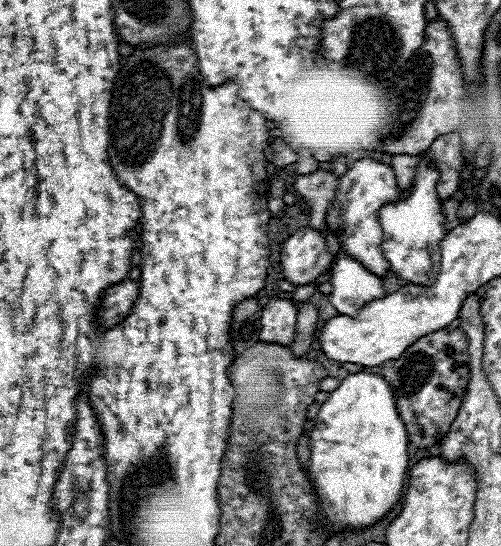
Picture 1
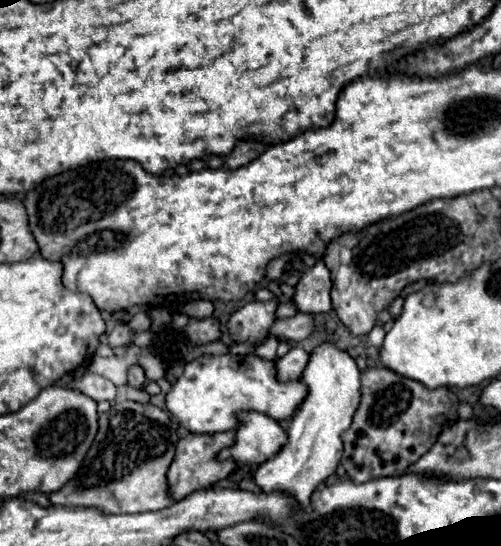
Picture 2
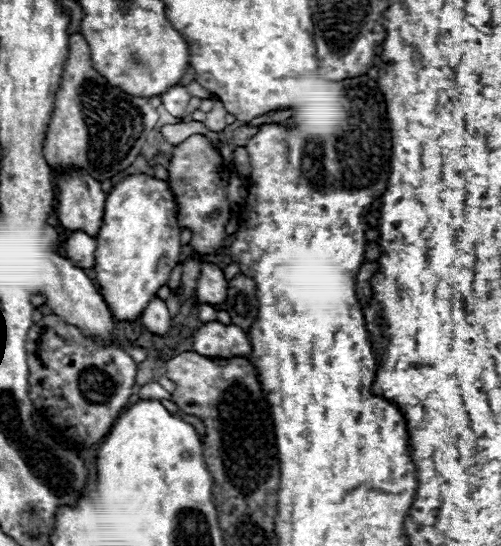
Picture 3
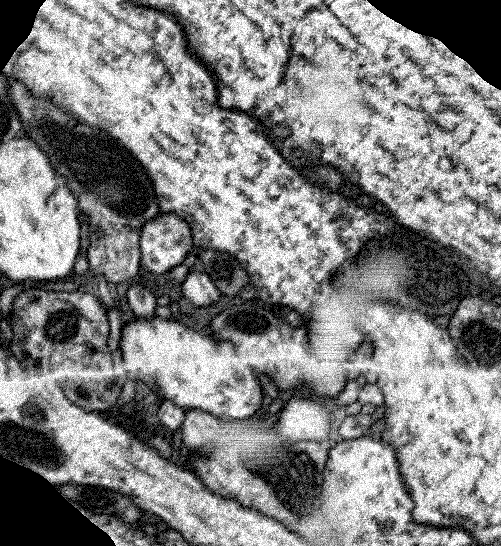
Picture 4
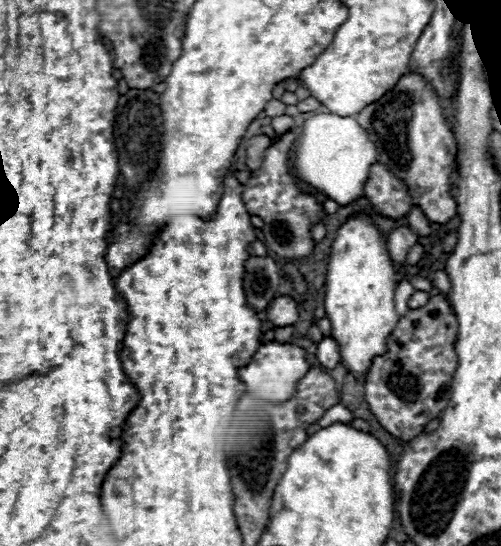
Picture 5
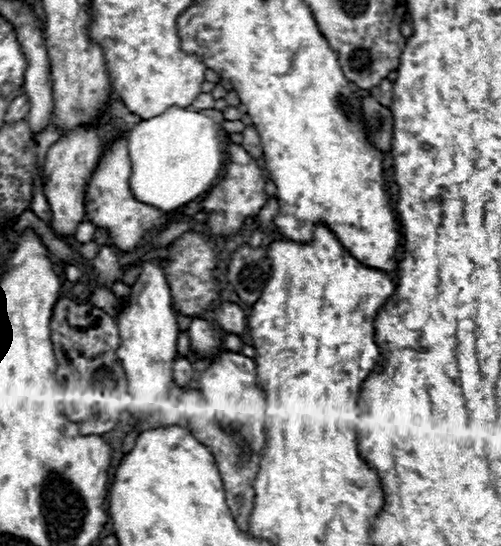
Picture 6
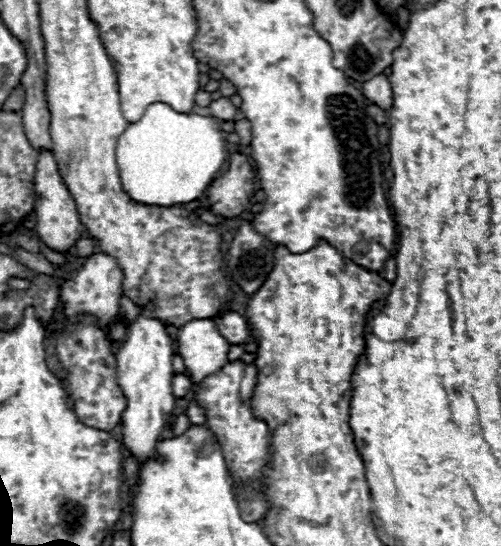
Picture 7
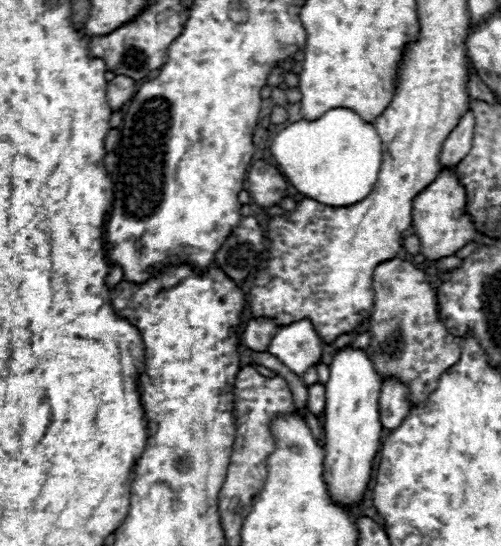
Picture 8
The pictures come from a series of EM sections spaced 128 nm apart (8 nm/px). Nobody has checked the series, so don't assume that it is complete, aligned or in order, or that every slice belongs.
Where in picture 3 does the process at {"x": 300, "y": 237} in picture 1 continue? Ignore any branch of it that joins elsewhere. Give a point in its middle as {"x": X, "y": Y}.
{"x": 210, "y": 289}

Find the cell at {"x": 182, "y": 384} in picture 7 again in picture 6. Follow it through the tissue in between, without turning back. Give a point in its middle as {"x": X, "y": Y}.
{"x": 182, "y": 370}

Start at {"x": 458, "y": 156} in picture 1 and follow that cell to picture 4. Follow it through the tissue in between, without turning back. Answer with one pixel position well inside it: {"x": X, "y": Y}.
{"x": 199, "y": 428}

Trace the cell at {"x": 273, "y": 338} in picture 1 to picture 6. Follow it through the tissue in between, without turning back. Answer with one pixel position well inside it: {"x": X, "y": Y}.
{"x": 230, "y": 386}

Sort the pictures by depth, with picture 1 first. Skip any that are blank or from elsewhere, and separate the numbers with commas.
1, 2, 3, 4, 5, 6, 7, 8

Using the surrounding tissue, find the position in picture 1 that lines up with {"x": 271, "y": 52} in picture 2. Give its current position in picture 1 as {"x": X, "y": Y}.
{"x": 39, "y": 342}

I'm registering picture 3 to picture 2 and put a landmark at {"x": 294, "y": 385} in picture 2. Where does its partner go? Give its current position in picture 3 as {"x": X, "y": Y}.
{"x": 131, "y": 292}

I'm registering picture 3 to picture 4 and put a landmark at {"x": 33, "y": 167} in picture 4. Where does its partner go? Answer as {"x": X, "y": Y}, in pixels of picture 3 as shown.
{"x": 206, "y": 505}

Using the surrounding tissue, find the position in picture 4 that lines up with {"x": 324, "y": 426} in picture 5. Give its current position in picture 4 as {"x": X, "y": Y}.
{"x": 78, "y": 239}

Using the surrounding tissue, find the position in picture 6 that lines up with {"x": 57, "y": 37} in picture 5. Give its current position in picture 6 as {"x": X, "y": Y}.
{"x": 449, "y": 38}

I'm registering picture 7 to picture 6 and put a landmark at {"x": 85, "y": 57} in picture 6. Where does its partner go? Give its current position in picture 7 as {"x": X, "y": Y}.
{"x": 79, "y": 56}

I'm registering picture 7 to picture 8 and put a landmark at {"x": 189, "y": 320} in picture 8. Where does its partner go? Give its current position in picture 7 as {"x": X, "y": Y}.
{"x": 311, "y": 320}

